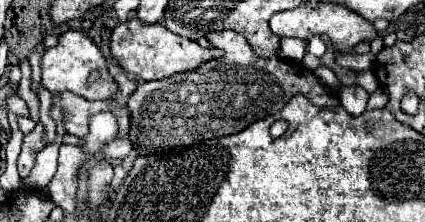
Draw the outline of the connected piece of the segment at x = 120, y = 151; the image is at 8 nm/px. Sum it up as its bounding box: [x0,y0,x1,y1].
[101,139,133,159]

